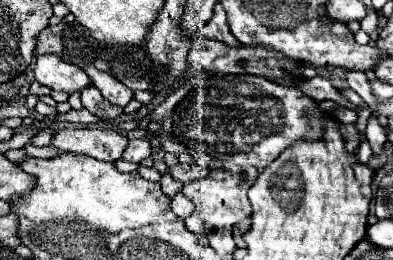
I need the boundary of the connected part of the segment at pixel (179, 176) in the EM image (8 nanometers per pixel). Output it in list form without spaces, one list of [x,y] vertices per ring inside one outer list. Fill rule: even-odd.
[[[179,164],[175,168],[169,168],[171,176],[181,182],[181,184],[189,184],[193,180],[199,180],[203,176],[209,174],[209,168],[203,168],[203,166],[197,166],[197,164]]]

